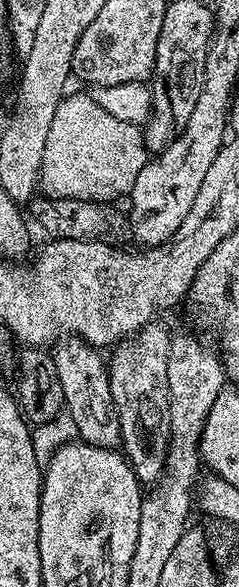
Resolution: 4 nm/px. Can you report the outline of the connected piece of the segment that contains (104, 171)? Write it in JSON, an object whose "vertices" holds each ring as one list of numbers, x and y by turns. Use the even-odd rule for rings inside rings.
{"vertices":[[68,93,57,104,49,140,45,140,41,190,52,198,76,198,110,203,110,198,130,195,141,168,149,161,143,130,111,116,88,94]]}

